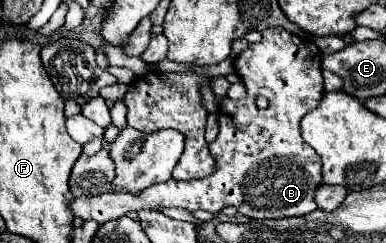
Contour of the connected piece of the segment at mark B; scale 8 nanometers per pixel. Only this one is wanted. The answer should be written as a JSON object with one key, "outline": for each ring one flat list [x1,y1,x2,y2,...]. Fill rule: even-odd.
{"outline":[[266,28,262,30,262,42,250,44,246,50,242,50,234,58,234,70,238,72,244,88,246,88,246,98,244,100,222,100,220,110,218,110,218,136,210,144,210,154,216,162,216,168,210,176,198,178,198,180,166,180,160,184,152,184,146,190,142,190,138,196,132,194,118,194,118,192,106,192,98,196,80,196,70,204,70,210,76,218,82,220,96,220,98,224,126,216,130,210,158,210,158,208,168,208,168,206,178,206,186,208,190,212,194,210,208,210,212,214,220,212,226,206,234,206,240,214,256,220,264,218,290,218,290,216,306,216,310,214,314,206,314,190,320,186,322,180,322,164,318,162,318,154,310,146,304,144,300,136,300,120,312,112,322,98,322,50,312,40,298,38,284,28],[256,96,266,96,270,100,270,106,266,110,256,108,254,98]]}

